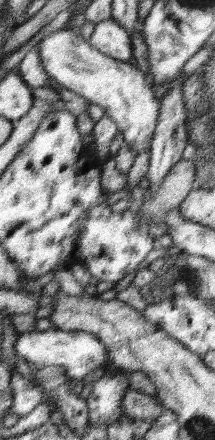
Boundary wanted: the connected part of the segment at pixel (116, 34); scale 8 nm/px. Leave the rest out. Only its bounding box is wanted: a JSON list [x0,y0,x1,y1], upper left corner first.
[89,18,131,62]

